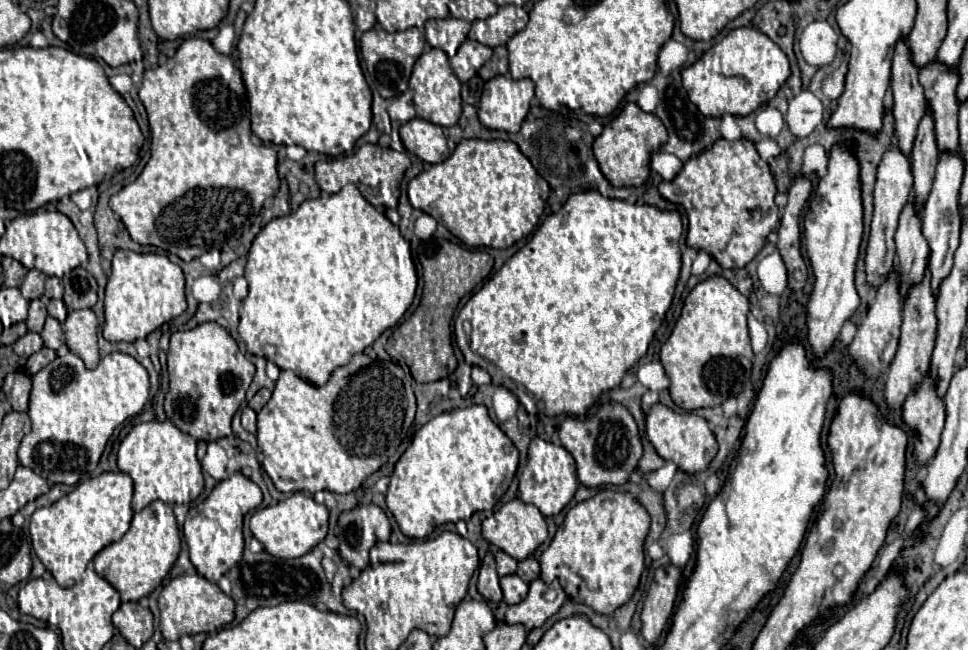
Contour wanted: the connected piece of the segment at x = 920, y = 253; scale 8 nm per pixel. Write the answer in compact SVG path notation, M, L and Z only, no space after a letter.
M907 202L901 218L899 228L895 234L897 244L897 262L899 262L899 280L901 280L901 294L905 296L907 288L923 278L927 266L929 244L921 232L921 214L915 202Z

